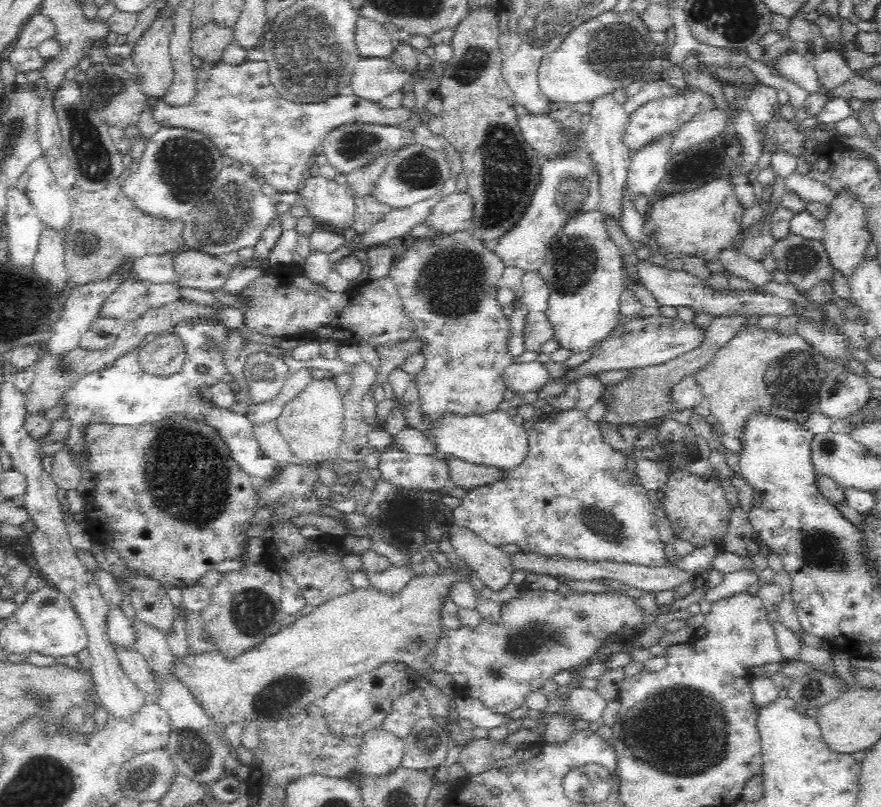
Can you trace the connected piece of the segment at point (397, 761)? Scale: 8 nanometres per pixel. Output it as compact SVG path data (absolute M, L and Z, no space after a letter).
M377 728L371 730L370 733L363 735L364 742L360 745L357 754L357 769L363 777L370 777L378 780L378 778L390 778L392 774L396 774L396 769L400 768L403 759L404 745L402 739L398 739L396 735L384 732Z

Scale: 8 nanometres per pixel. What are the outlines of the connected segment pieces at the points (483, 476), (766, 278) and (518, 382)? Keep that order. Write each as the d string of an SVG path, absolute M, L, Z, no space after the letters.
M450 457L445 459L450 465L450 484L466 491L476 486L486 486L498 481L507 481L505 471L496 467L472 464L465 460Z
M724 250L718 262L725 267L726 272L735 274L736 278L748 280L752 286L760 288L772 280L772 273L768 272L760 260L750 258L740 251Z
M518 362L508 366L504 381L508 389L516 394L538 392L552 377L540 362Z

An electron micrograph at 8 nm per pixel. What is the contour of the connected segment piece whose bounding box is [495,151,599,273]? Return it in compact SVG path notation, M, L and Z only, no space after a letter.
M587 151L578 157L564 157L554 162L540 160L540 163L540 184L525 217L497 242L495 250L504 268L518 268L524 273L537 271L546 260L544 248L564 218L580 214L581 211L594 210L598 206L598 175Z

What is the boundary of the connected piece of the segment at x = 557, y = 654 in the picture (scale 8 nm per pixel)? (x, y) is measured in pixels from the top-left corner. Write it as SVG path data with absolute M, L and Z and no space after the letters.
M531 590L522 598L512 599L501 604L502 620L498 624L481 621L478 628L470 630L464 626L459 629L444 629L439 645L431 656L433 670L451 674L458 686L464 686L466 696L479 698L486 709L494 714L509 714L524 708L526 696L532 690L540 690L542 684L558 670L573 670L586 665L591 657L604 647L606 639L620 626L634 626L642 623L647 611L639 605L637 599L630 598L620 591L602 592L602 594L572 594L563 598L555 592Z

